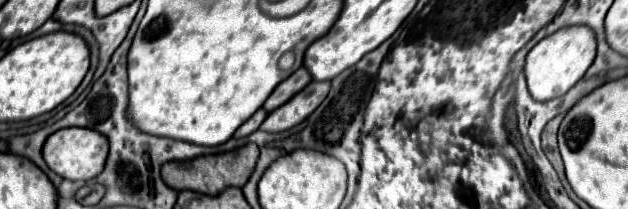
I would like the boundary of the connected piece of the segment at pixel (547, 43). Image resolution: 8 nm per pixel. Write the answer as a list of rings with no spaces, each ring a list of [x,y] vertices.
[[[566,26],[556,30],[554,34],[542,38],[526,56],[524,76],[528,82],[528,90],[534,100],[552,100],[564,96],[590,68],[596,56],[596,40],[594,30],[586,26]]]

